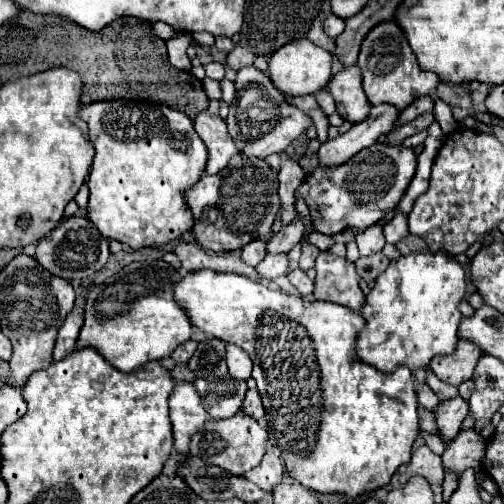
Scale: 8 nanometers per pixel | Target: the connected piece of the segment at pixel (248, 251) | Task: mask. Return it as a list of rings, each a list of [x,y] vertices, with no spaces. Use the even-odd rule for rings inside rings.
[[[256,238],[242,248],[242,260],[250,266],[258,266],[266,256],[266,240]]]

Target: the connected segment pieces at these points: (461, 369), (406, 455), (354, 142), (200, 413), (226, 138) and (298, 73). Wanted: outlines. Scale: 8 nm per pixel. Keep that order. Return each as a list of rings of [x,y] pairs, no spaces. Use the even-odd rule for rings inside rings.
[[[460,340],[454,354],[448,356],[434,356],[430,360],[430,370],[446,384],[452,386],[460,386],[462,380],[472,378],[474,368],[480,360],[484,352],[480,350],[480,346],[472,344],[470,340]]]
[[[198,270],[198,272],[192,272],[192,274],[184,276],[182,282],[176,284],[174,292],[176,292],[174,294],[176,300],[188,310],[188,316],[190,316],[190,320],[196,328],[200,328],[208,336],[214,336],[214,338],[224,340],[228,344],[236,344],[238,348],[244,348],[244,352],[250,354],[250,358],[254,362],[252,378],[258,384],[258,392],[260,392],[260,398],[262,398],[262,404],[264,404],[264,410],[266,410],[270,442],[280,448],[280,454],[282,454],[282,460],[286,464],[288,474],[294,480],[298,480],[302,486],[308,486],[308,488],[312,488],[320,494],[340,492],[340,494],[346,494],[348,498],[356,498],[362,492],[376,490],[376,488],[388,484],[392,474],[398,470],[398,466],[410,462],[412,444],[420,434],[416,380],[414,380],[412,370],[408,366],[398,366],[394,372],[380,372],[380,370],[372,368],[370,364],[358,360],[356,340],[358,340],[358,332],[366,326],[366,320],[358,312],[352,312],[350,308],[344,308],[344,306],[338,306],[338,304],[328,304],[328,302],[322,302],[322,300],[306,300],[304,296],[294,296],[294,294],[270,290],[268,286],[264,286],[260,282],[254,282],[254,280],[250,280],[246,276],[240,276],[240,274],[220,274],[220,272],[212,272],[212,270]]]
[[[392,104],[372,106],[366,120],[354,124],[350,132],[340,134],[338,138],[328,140],[326,144],[320,146],[318,168],[324,170],[324,168],[334,168],[336,164],[344,164],[352,156],[356,156],[356,152],[360,152],[362,148],[376,144],[382,134],[392,132],[392,128],[398,122],[398,116],[400,116],[400,110],[394,108]]]
[[[178,384],[170,398],[170,420],[174,430],[174,448],[183,457],[189,452],[190,438],[210,420],[202,400],[192,384]]]
[[[210,100],[208,110],[200,112],[194,118],[194,128],[210,152],[206,172],[208,174],[220,172],[228,164],[228,160],[234,154],[238,154],[238,148],[226,130],[226,122],[218,116],[218,102],[216,100]]]
[[[308,38],[292,40],[278,48],[272,58],[270,58],[270,78],[276,84],[276,88],[288,96],[304,96],[304,94],[314,94],[322,90],[328,80],[330,80],[330,66],[332,66],[332,54]]]

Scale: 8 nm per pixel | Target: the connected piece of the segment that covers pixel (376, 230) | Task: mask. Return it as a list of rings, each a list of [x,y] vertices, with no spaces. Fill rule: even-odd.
[[[374,224],[366,230],[356,230],[356,228],[350,228],[354,232],[354,238],[358,242],[358,248],[360,248],[360,256],[372,256],[376,252],[380,252],[384,248],[384,234],[382,234],[382,226],[380,224]]]

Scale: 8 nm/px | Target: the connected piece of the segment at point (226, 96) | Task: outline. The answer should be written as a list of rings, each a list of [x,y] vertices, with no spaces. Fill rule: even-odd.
[[[223,79],[220,82],[220,86],[222,90],[221,99],[224,100],[224,102],[226,102],[228,105],[232,104],[232,102],[234,102],[234,100],[237,98],[234,83],[227,79]]]

